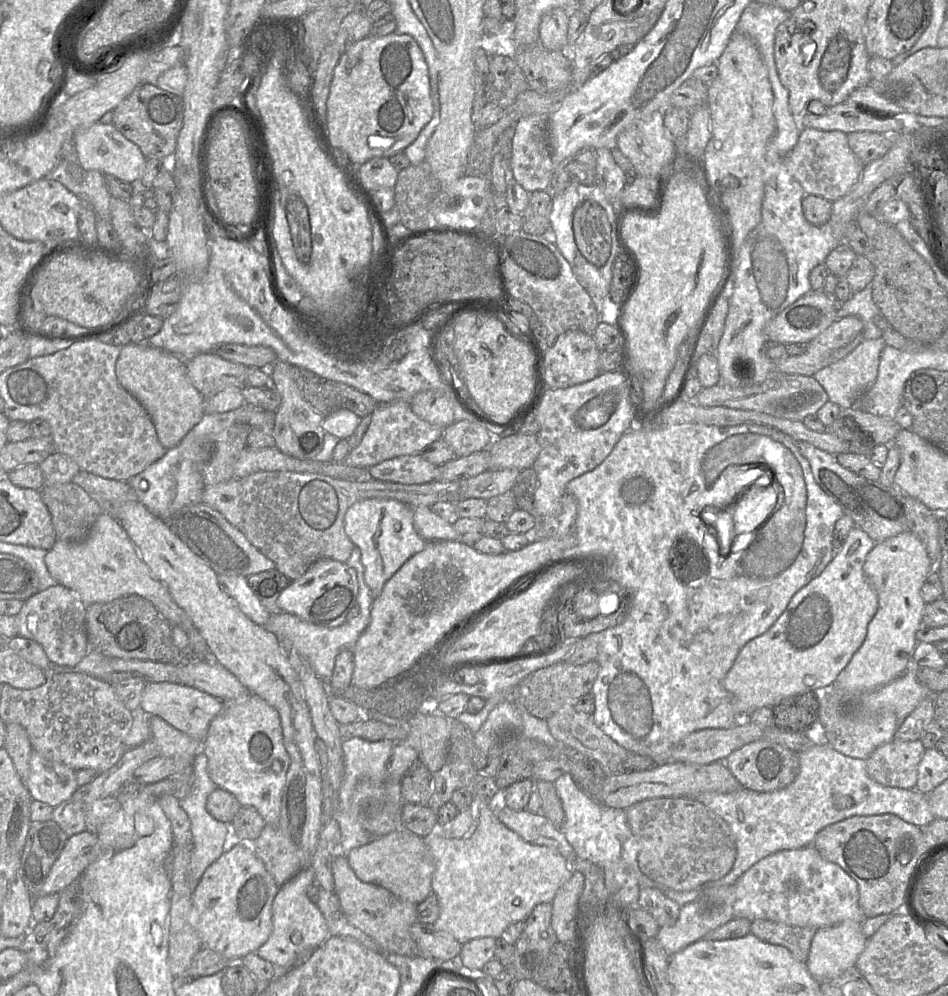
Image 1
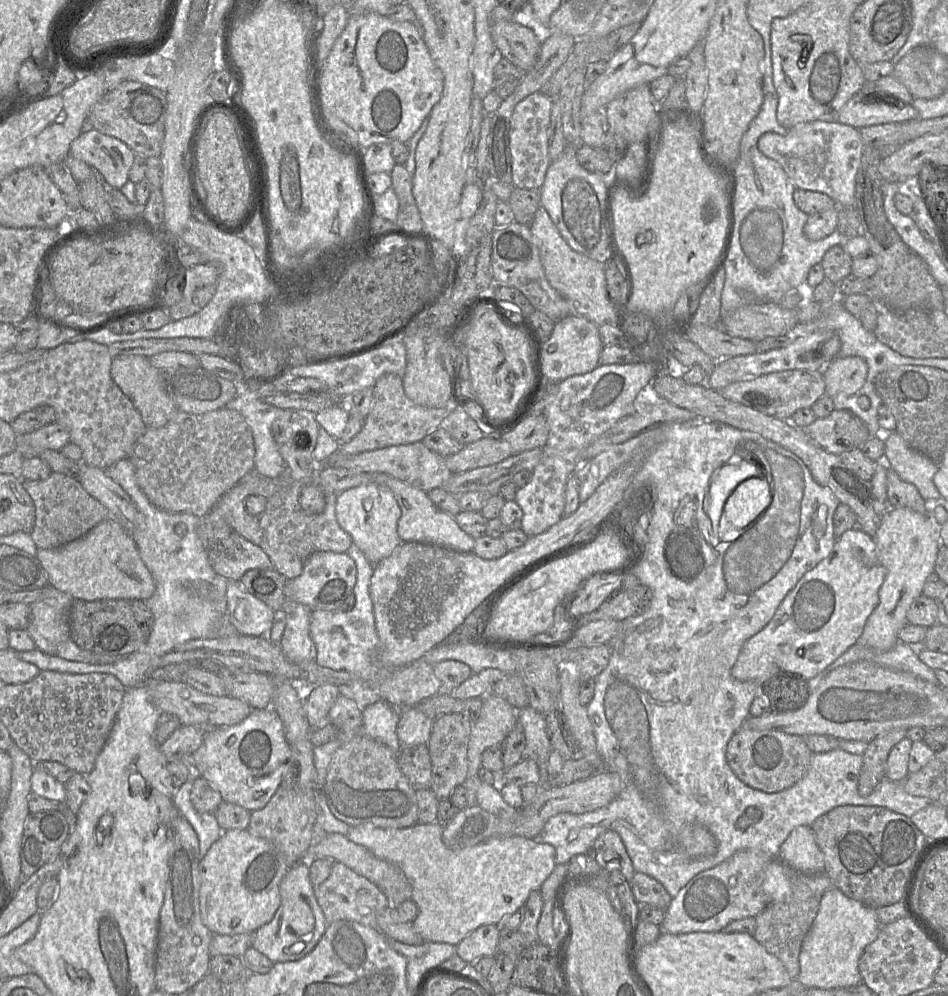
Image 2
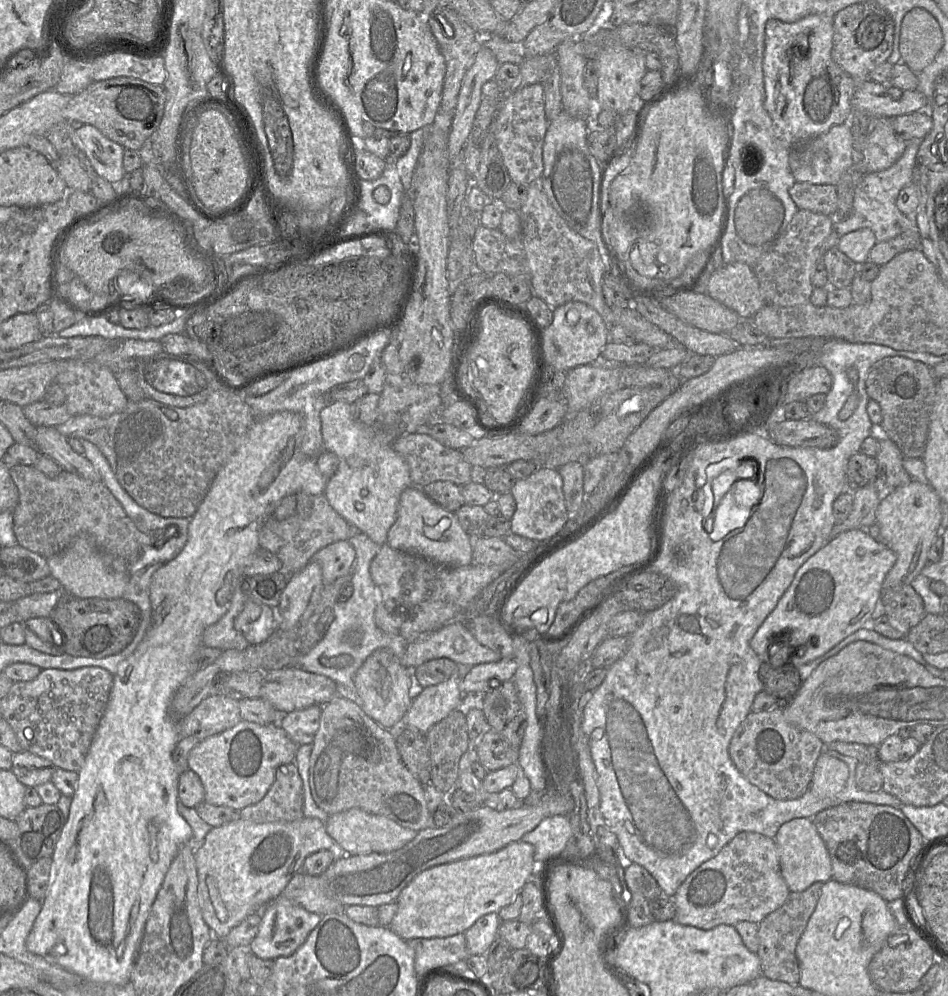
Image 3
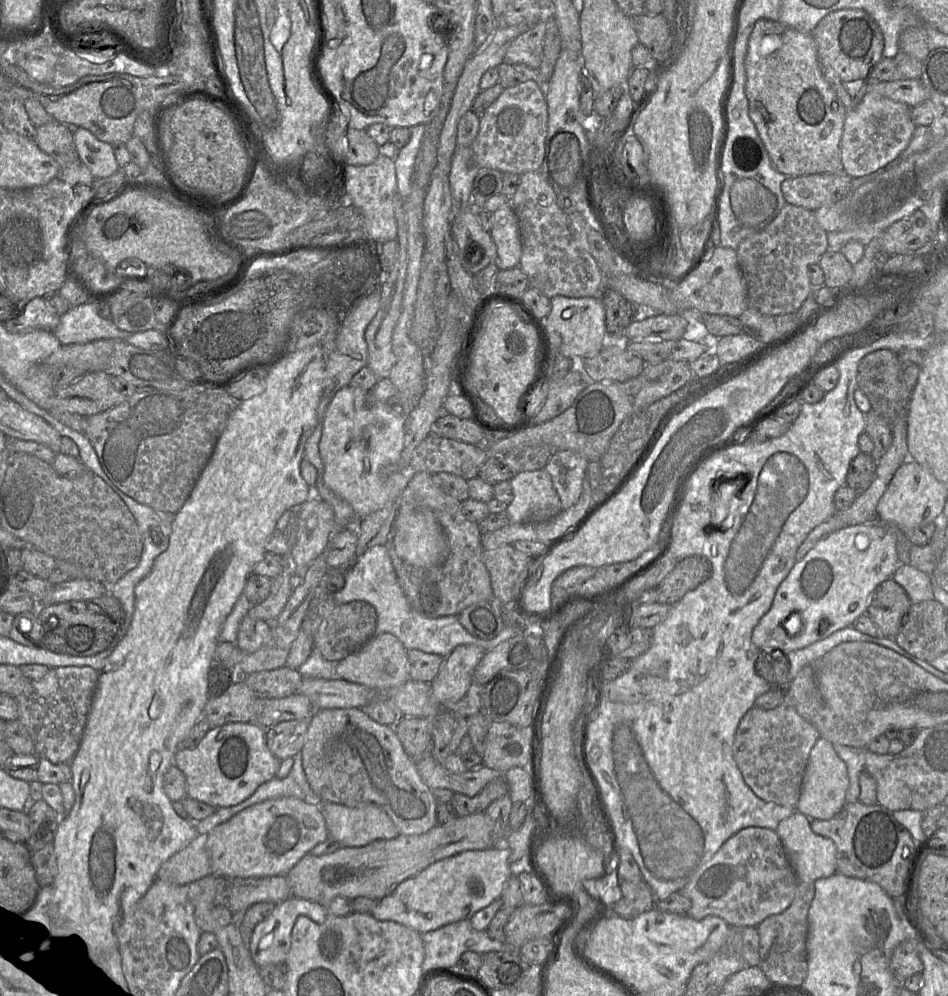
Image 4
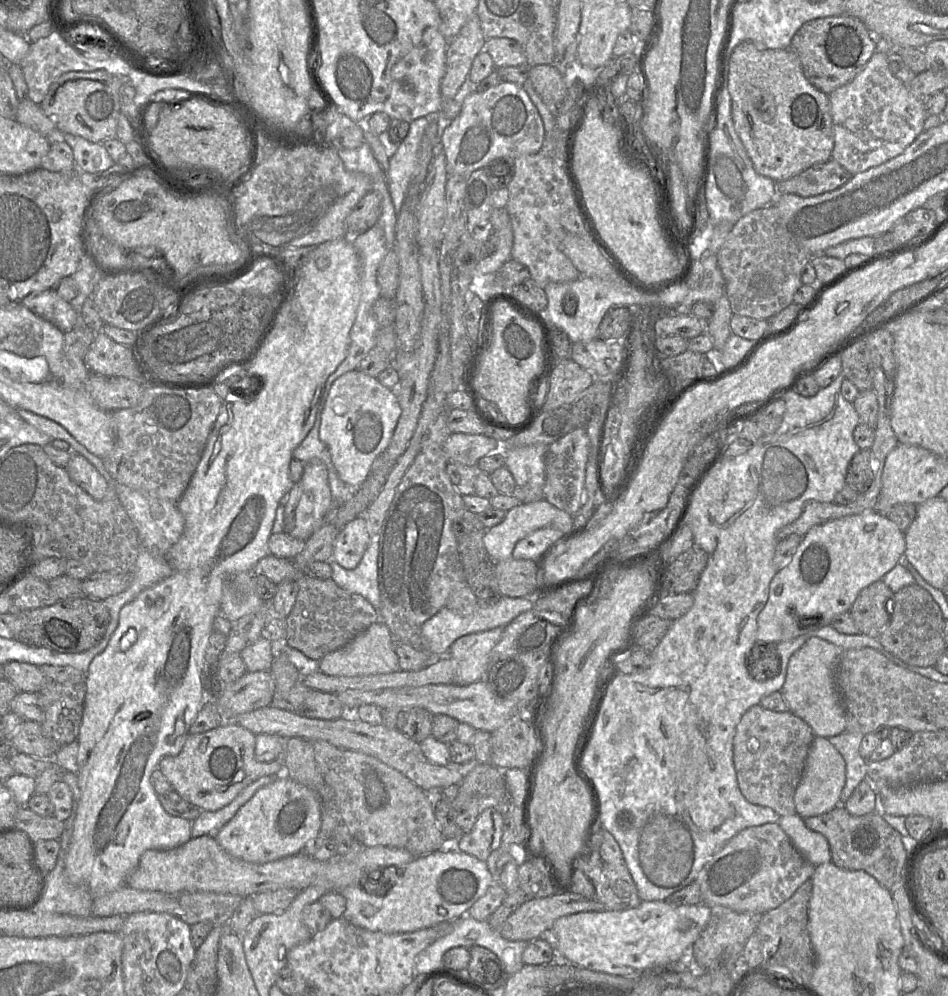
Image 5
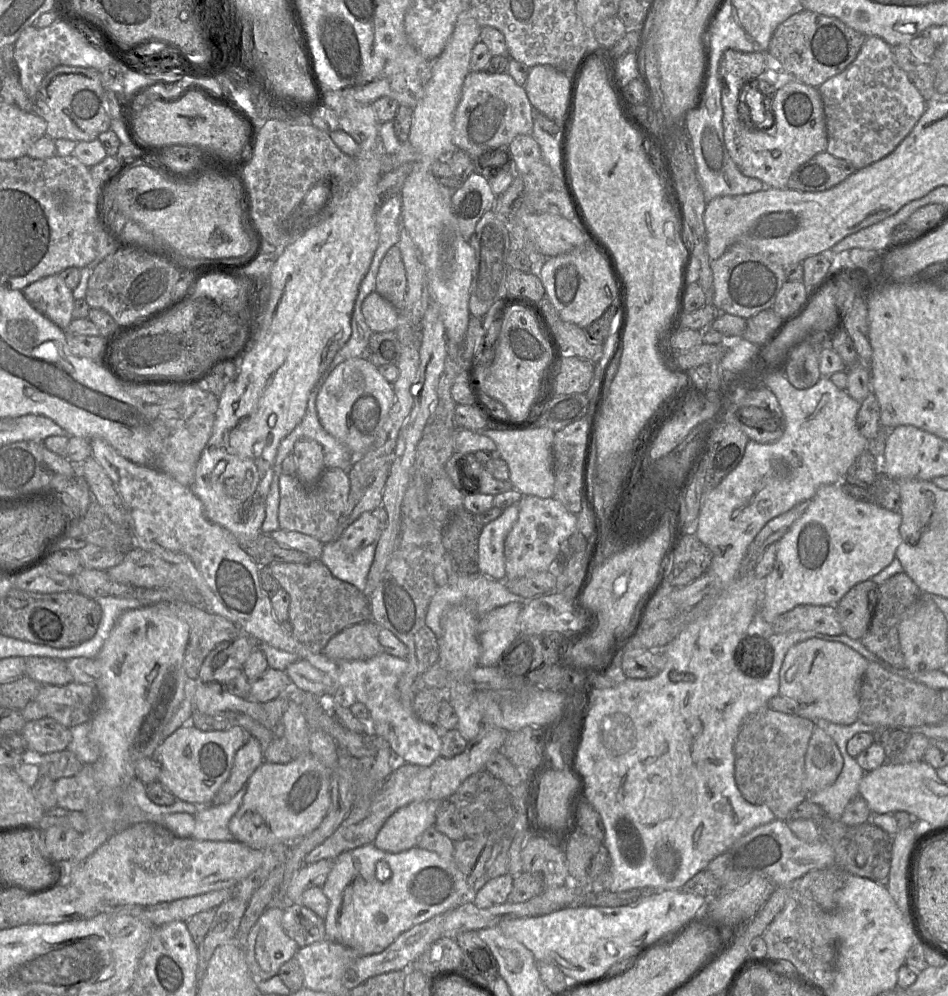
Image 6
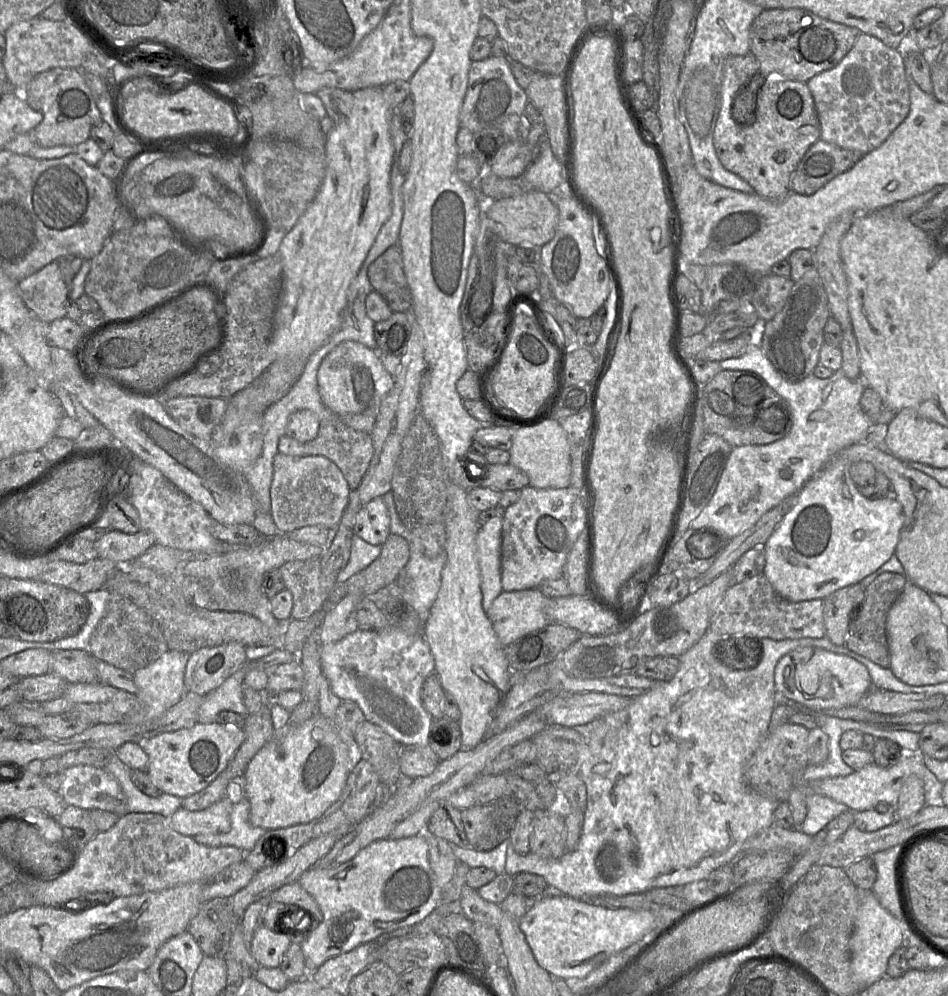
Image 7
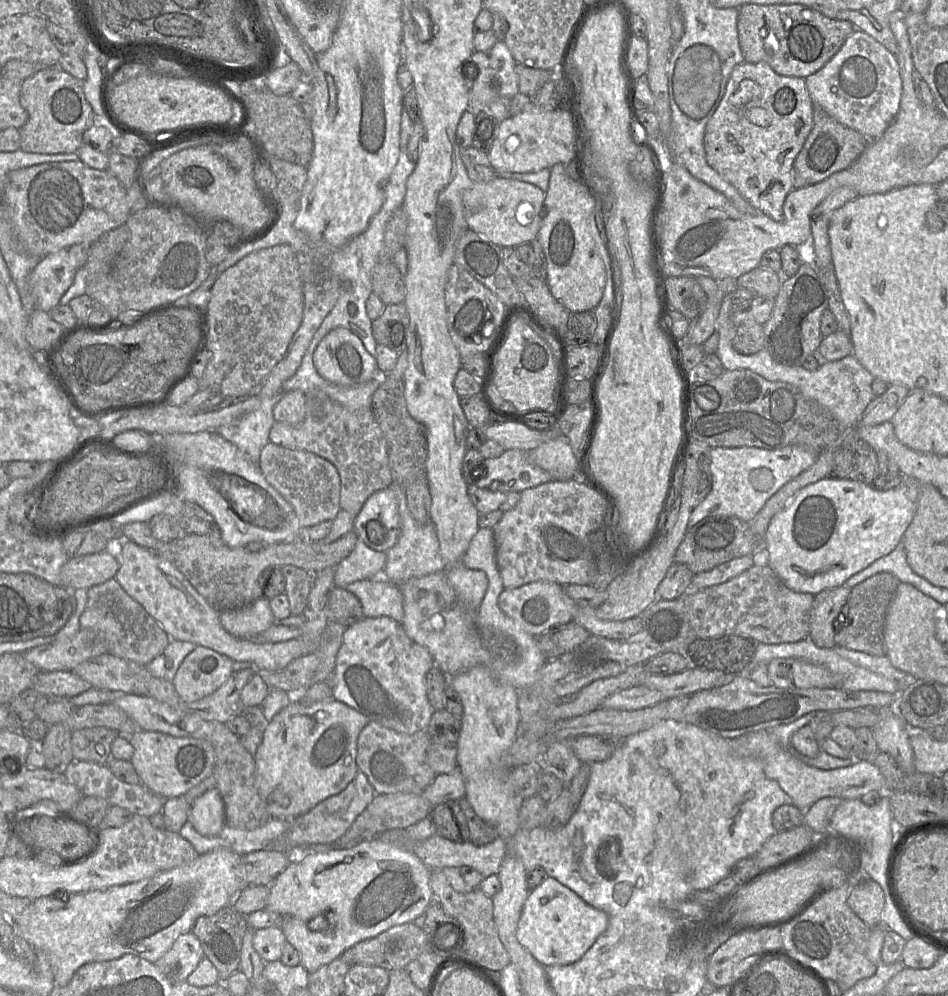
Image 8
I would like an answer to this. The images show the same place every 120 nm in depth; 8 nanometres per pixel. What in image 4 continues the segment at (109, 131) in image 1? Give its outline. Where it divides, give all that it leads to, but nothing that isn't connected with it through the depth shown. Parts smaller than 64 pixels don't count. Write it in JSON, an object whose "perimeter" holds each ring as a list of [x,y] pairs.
{"perimeter":[[[78,128],[73,140],[80,160],[95,178],[106,178],[120,169],[113,146],[100,141],[89,130]]]}

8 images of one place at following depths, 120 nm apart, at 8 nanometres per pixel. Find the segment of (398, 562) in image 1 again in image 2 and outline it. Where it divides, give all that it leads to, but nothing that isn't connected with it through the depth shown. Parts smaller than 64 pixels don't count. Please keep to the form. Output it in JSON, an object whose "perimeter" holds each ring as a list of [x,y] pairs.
{"perimeter":[[[368,483],[339,493],[335,512],[340,527],[351,536],[353,543],[373,566],[402,544],[397,533],[401,509],[393,493],[383,486]]]}

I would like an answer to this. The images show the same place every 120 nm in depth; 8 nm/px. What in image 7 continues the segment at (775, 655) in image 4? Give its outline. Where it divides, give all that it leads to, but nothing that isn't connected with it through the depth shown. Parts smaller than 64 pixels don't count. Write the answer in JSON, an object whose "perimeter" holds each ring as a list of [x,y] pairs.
{"perimeter":[[[745,635],[722,637],[713,647],[714,657],[732,669],[747,670],[756,667],[762,657],[759,638]]]}

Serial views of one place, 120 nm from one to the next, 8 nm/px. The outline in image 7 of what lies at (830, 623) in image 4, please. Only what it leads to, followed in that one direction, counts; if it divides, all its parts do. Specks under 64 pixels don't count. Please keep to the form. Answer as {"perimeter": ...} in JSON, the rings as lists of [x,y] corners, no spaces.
{"perimeter":[[[832,461],[817,472],[794,496],[792,507],[782,517],[763,545],[763,574],[784,599],[800,602],[824,599],[833,592],[854,585],[885,564],[895,553],[905,514],[894,496],[871,500],[864,497],[850,477],[851,461]]]}

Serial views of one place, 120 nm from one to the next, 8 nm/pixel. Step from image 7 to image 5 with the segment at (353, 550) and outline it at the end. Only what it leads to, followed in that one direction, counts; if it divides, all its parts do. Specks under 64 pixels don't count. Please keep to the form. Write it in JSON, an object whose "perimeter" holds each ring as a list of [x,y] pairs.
{"perimeter":[[[378,537],[371,539],[359,564],[353,569],[342,567],[334,560],[329,560],[332,579],[342,589],[356,593],[367,599],[378,612],[381,604],[378,583]]]}

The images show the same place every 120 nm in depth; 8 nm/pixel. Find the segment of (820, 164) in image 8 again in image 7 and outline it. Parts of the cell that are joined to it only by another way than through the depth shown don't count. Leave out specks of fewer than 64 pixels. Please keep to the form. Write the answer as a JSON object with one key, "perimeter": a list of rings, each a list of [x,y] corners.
{"perimeter":[[[819,139],[810,146],[790,180],[790,189],[812,195],[836,176],[851,169],[863,156]]]}

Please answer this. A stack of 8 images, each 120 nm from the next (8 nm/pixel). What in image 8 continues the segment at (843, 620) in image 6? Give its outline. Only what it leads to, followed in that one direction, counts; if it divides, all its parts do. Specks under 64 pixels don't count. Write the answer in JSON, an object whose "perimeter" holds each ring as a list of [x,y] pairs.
{"perimeter":[[[846,585],[823,590],[814,596],[809,617],[809,635],[815,645],[833,648],[836,643],[835,620],[843,620],[842,608],[846,605],[851,588]]]}

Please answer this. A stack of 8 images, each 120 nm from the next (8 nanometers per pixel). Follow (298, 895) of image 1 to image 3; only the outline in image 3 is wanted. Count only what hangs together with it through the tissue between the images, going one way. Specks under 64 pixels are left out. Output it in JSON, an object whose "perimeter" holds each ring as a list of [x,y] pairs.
{"perimeter":[[[278,897],[262,910],[259,930],[249,945],[249,951],[261,959],[275,960],[278,957],[290,956],[305,942],[309,933],[321,921],[321,917],[287,898]]]}

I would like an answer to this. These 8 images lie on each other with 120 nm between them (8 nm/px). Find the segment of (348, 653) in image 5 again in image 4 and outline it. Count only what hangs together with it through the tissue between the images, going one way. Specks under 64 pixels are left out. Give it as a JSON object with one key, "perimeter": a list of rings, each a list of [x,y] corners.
{"perimeter":[[[384,633],[374,636],[358,651],[337,662],[336,674],[339,680],[387,691],[410,679],[407,650],[392,634]]]}

